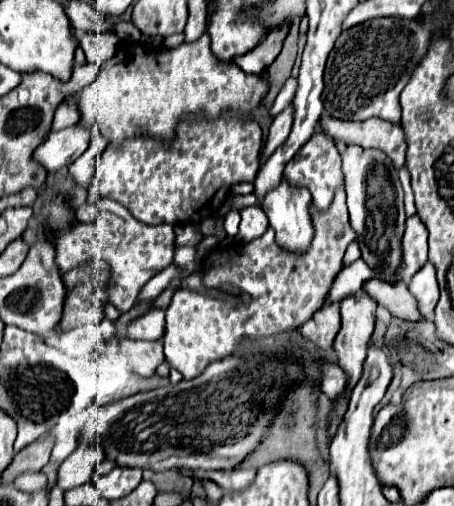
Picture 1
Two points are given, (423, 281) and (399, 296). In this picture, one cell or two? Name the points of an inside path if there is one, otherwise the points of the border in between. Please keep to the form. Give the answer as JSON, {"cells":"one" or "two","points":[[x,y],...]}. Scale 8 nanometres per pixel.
{"cells":"two","points":[[407,283],[408,290],[411,292],[411,295],[415,297],[415,299],[418,301],[419,311],[422,312],[424,316],[426,316],[426,320]]}

